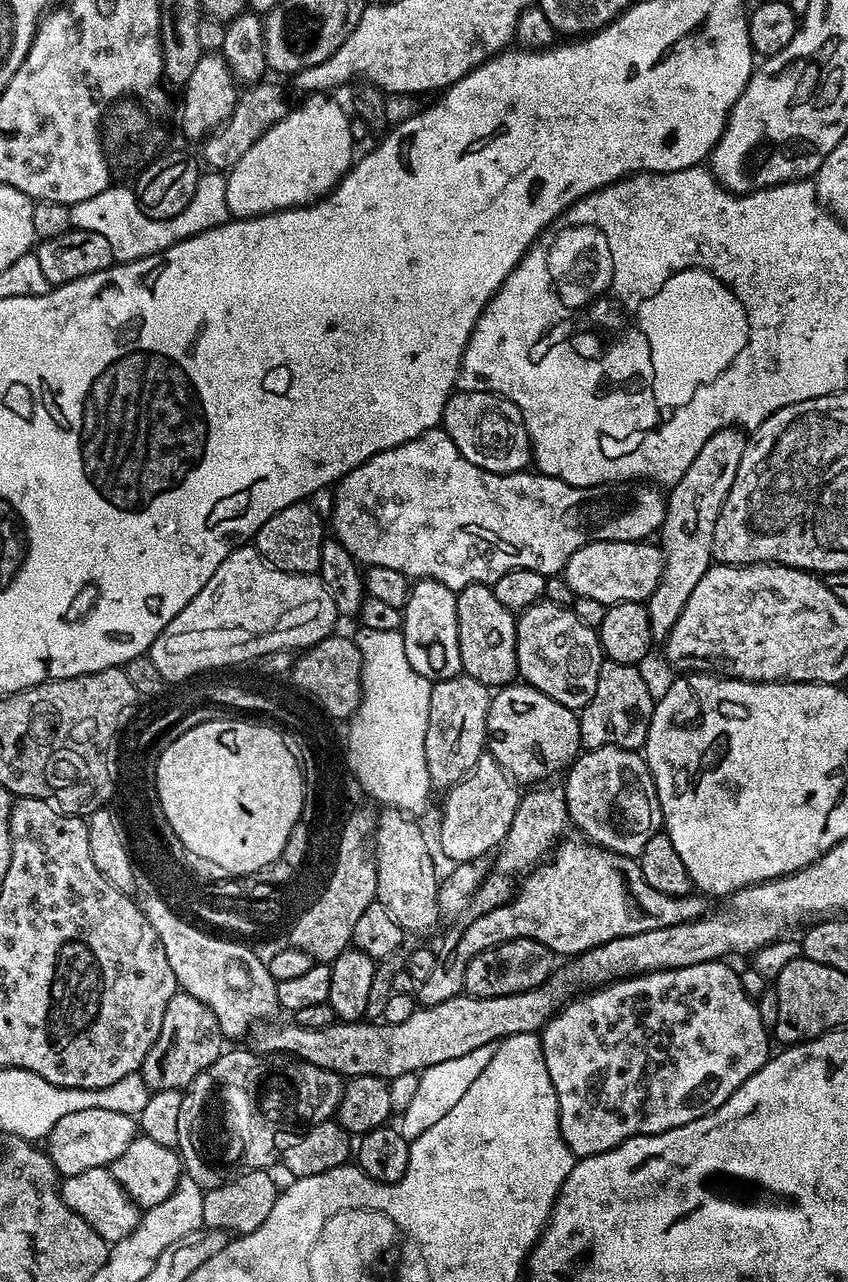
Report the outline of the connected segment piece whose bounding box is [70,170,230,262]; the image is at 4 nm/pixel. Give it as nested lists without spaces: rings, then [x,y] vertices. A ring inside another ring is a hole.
[[[216,170],[201,173],[194,197],[182,214],[171,219],[154,219],[145,214],[135,191],[128,188],[109,186],[94,198],[86,198],[86,202],[78,202],[70,207],[70,218],[73,228],[94,230],[94,234],[102,234],[106,242],[110,242],[115,259],[120,262],[141,260],[143,257],[157,256],[189,237],[196,236],[206,229],[224,224],[230,218],[226,206],[227,177]]]

